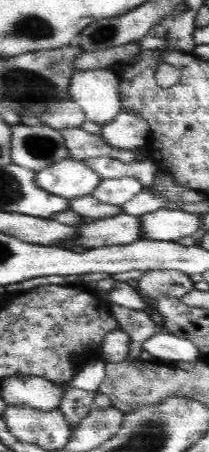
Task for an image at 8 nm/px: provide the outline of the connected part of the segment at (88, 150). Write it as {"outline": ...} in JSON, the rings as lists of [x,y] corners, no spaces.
{"outline":[[[81,127],[62,128],[60,132],[72,159],[85,161],[87,158],[109,156],[117,158],[123,163],[138,162],[135,150],[111,149],[102,139],[85,132]]]}

